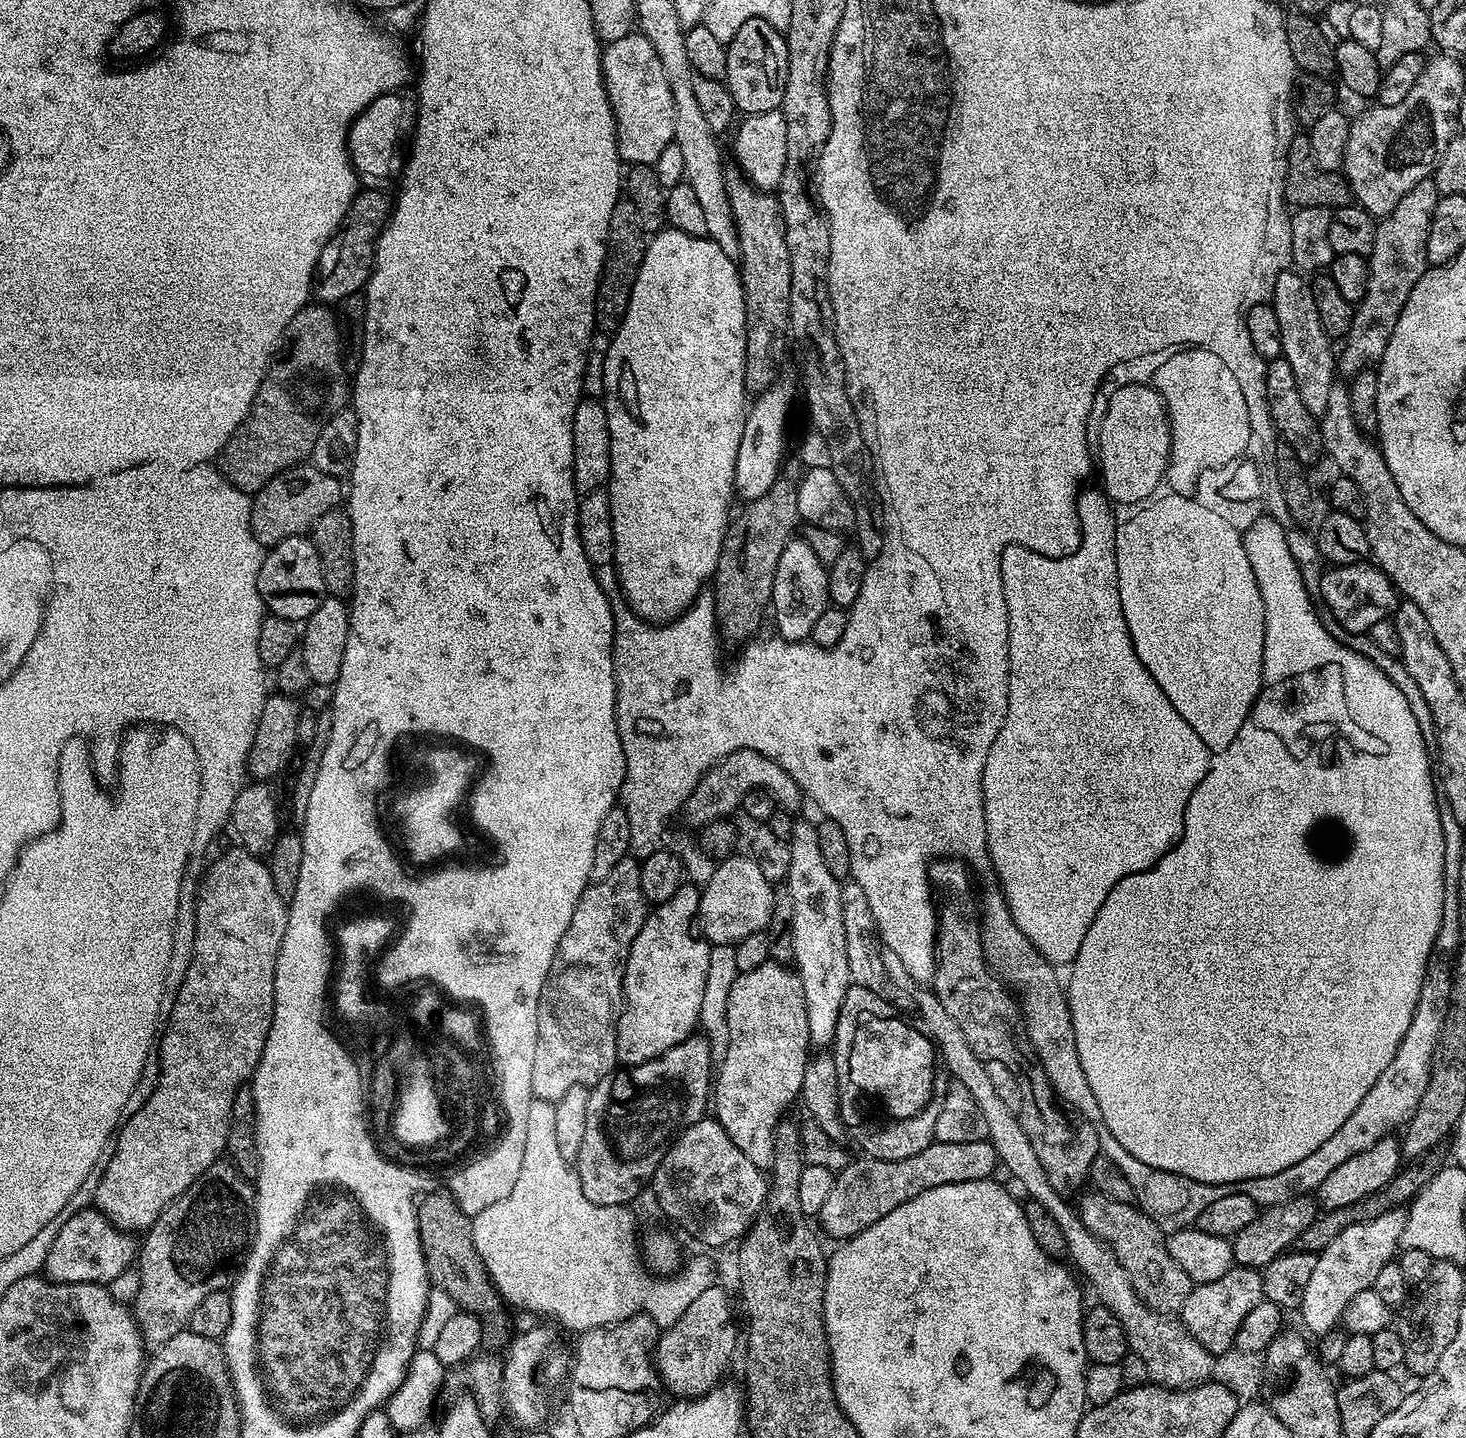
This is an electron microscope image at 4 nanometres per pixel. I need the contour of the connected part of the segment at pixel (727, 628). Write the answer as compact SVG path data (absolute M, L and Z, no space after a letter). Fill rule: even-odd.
M779 478L770 486L770 490L757 500L747 501L740 512L740 517L729 523L722 542L722 550L718 554L716 574L710 584L713 600L716 602L716 627L719 635L728 640L744 640L748 642L757 635L760 619L766 616L772 602L772 587L774 586L774 570L778 570L778 558L782 558L782 550L788 541L793 539L792 532L798 525L798 494L795 483Z

